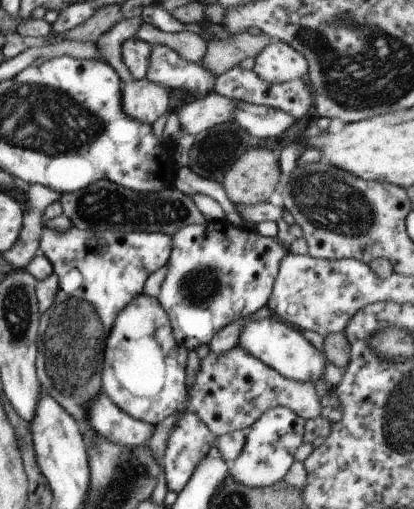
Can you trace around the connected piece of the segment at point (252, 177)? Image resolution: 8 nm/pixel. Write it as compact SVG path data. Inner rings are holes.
M263 148L244 152L223 175L222 187L235 206L265 203L279 182L273 154Z

